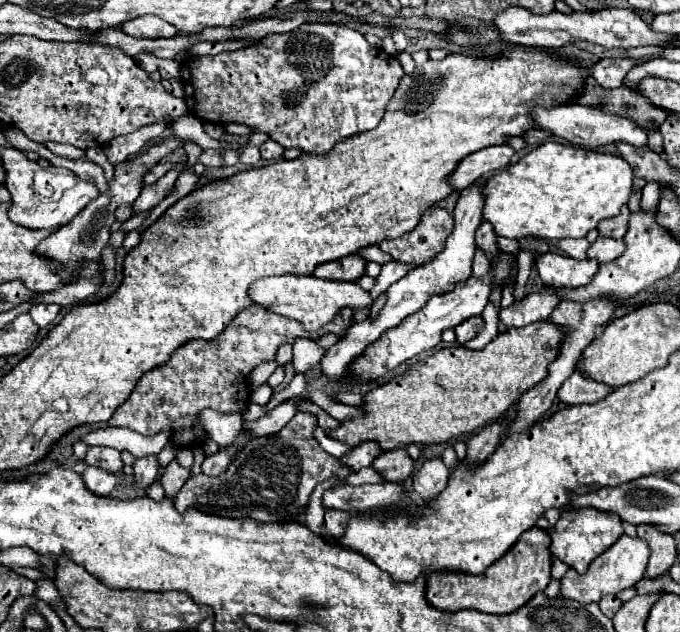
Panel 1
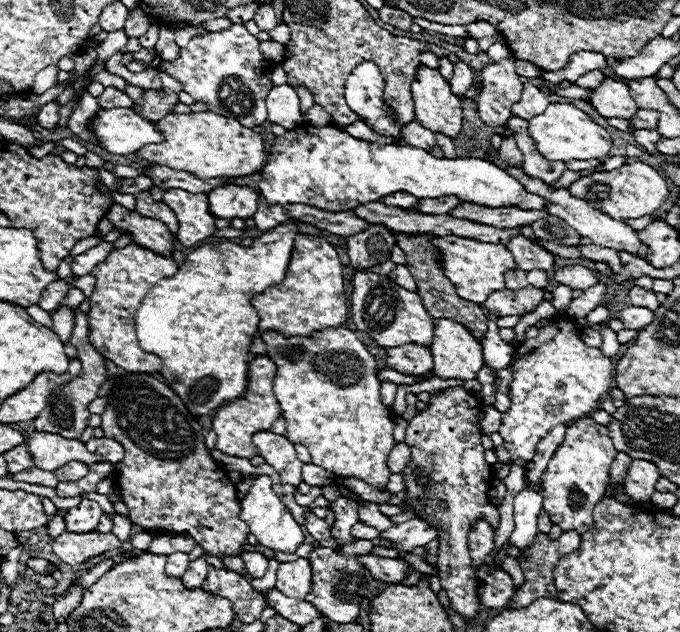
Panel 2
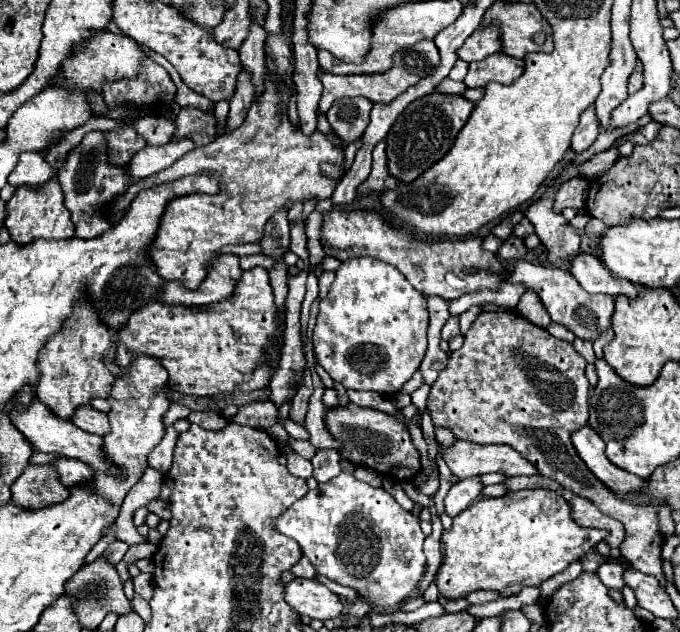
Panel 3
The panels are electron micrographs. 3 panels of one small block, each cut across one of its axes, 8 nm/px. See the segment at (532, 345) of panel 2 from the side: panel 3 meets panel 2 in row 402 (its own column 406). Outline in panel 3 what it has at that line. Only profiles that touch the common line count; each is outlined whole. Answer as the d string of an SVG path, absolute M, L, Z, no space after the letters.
M340 472L330 482L308 490L304 498L294 502L278 516L278 520L274 520L274 530L296 540L302 554L322 576L360 592L376 608L392 610L412 598L418 590L420 578L424 576L426 556L422 552L422 544L426 536L420 530L420 518L406 512L384 488L372 488L370 484L360 482L352 472Z

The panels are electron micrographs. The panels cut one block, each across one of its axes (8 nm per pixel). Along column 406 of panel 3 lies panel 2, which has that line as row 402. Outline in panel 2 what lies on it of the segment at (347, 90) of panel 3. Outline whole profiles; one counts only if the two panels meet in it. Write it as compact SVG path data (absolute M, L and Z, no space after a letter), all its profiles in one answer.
M80 310L74 312L74 330L72 330L72 336L70 336L70 344L74 344L74 348L78 350L82 370L74 380L70 380L68 384L58 386L50 394L46 408L34 420L34 428L42 430L42 432L54 432L54 434L60 434L64 438L76 438L78 440L82 436L82 430L86 428L86 420L90 416L88 404L96 398L96 392L98 392L100 384L106 380L108 372L106 372L104 356L88 340L88 316L84 312L80 312Z

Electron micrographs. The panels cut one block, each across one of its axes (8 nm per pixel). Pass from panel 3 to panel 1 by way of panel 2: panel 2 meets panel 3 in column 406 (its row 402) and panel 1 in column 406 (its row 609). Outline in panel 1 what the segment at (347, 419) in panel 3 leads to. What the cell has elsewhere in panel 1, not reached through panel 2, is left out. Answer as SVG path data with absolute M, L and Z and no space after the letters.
M394 448L390 452L382 452L372 464L388 482L402 482L414 470L414 460L408 456L404 448Z

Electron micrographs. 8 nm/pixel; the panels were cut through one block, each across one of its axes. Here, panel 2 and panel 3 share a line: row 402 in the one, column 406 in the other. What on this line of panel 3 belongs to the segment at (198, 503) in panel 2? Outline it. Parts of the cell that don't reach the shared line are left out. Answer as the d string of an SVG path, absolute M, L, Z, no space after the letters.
M428 94L418 100L414 100L392 124L388 136L386 136L386 156L388 156L388 172L398 182L414 182L422 172L426 172L432 164L442 160L448 150L452 148L456 134L466 124L470 112L474 108L474 102L462 98L462 96L450 96L450 94Z

